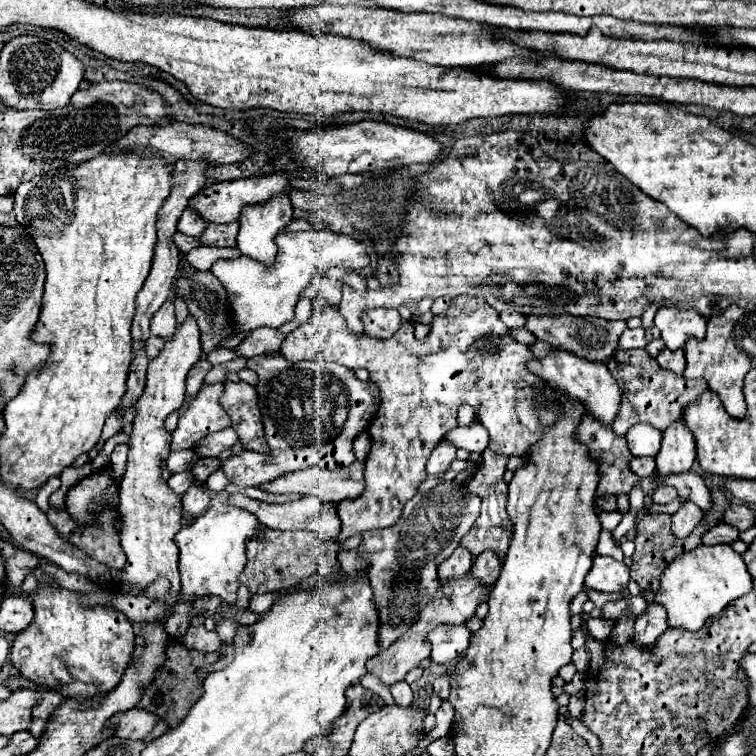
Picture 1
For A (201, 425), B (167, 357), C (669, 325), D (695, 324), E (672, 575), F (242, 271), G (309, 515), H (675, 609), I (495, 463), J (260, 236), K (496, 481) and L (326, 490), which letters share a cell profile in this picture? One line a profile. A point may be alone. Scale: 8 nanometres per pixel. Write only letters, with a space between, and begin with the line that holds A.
A
B
C D
E H
F
G
I K
J
L

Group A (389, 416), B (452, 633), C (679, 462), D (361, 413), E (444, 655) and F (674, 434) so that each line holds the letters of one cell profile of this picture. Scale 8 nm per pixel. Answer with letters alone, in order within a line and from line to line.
A
B E
C F
D

